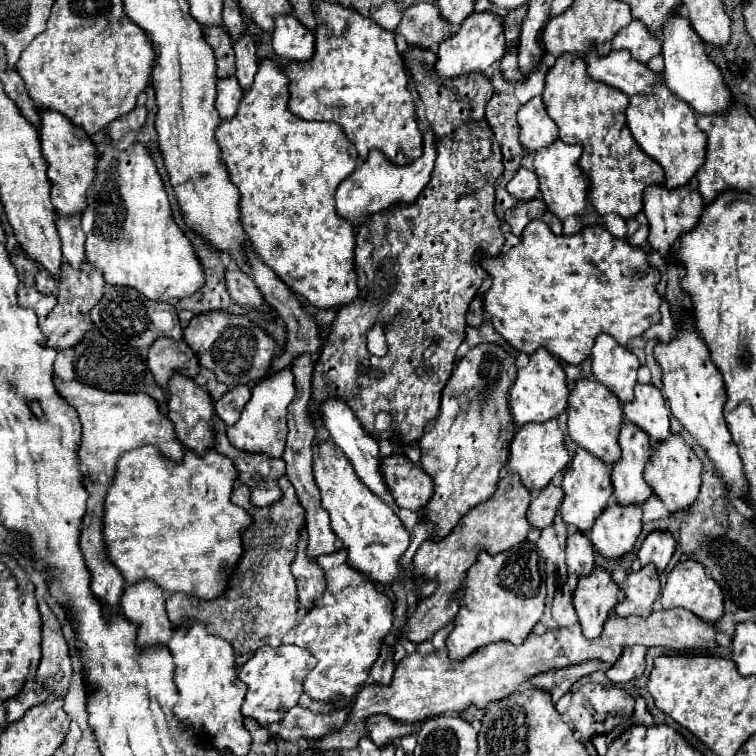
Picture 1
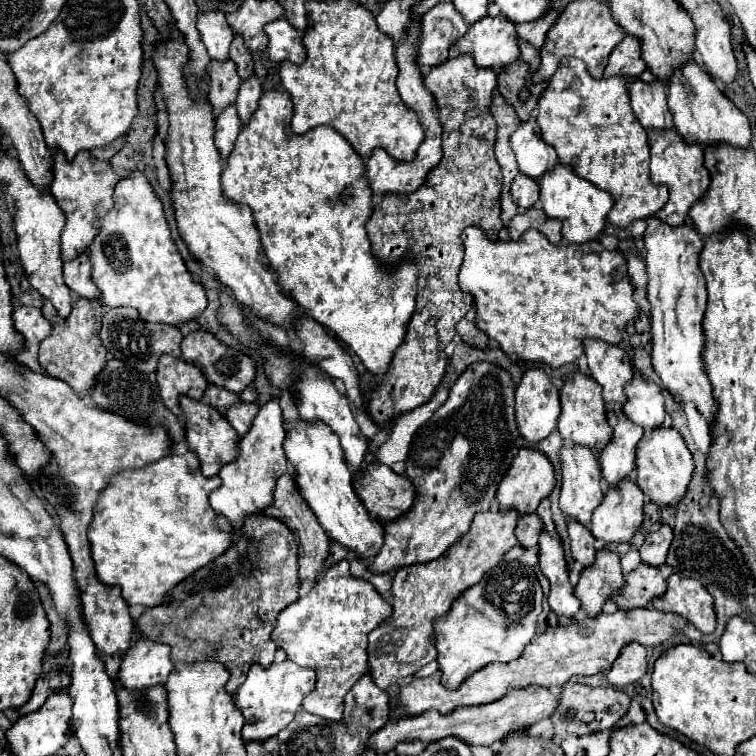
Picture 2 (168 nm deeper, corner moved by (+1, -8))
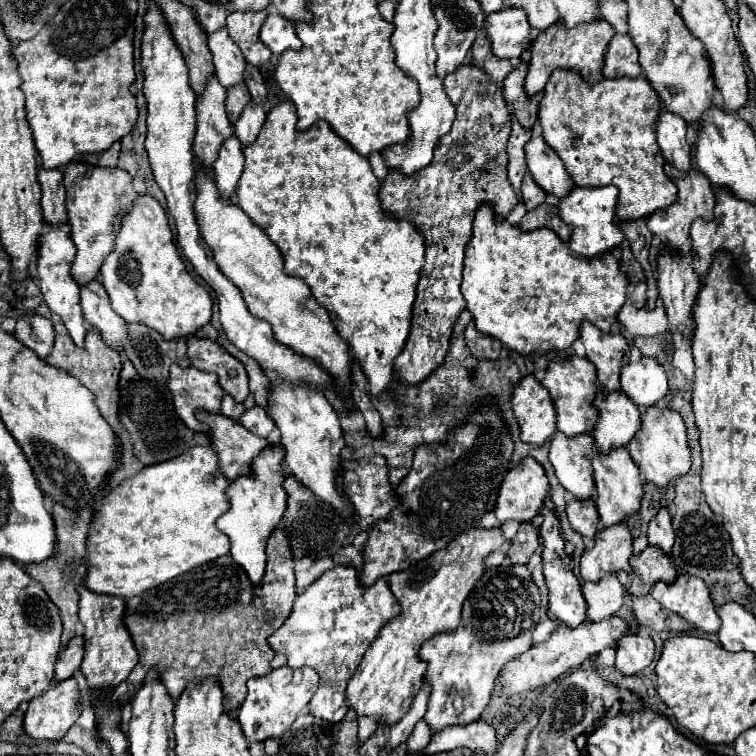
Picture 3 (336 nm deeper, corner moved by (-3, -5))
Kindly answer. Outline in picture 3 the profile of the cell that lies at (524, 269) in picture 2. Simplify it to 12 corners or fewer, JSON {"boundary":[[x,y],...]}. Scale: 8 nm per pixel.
{"boundary":[[475,212],[461,294],[521,356],[609,334],[627,300],[611,252]]}

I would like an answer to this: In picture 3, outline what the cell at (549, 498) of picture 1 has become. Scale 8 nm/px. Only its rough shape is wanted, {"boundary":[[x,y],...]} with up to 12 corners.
{"boundary":[[531,522],[519,524],[507,556],[527,564],[539,548],[539,532]]}

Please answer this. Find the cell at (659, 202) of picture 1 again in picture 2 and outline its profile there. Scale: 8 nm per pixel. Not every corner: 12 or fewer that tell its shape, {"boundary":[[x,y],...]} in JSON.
{"boundary":[[647,219],[653,367],[715,419],[703,239]]}

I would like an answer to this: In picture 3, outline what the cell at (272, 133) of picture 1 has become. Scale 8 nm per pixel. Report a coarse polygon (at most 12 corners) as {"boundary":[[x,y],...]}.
{"boundary":[[271,108],[237,204],[377,396],[423,236],[320,120]]}

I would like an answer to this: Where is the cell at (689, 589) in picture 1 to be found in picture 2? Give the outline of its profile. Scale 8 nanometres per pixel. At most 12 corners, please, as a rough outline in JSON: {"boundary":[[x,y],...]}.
{"boundary":[[683,575],[667,579],[653,607],[685,617],[713,633],[715,611],[707,589]]}

